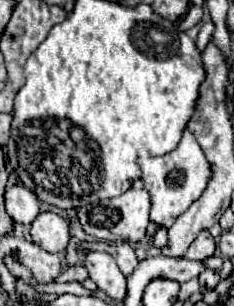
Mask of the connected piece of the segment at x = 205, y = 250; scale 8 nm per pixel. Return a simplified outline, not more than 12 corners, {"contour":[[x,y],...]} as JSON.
{"contour":[[208,230],[200,232],[184,258],[204,260],[216,250]]}

